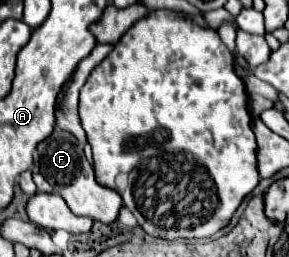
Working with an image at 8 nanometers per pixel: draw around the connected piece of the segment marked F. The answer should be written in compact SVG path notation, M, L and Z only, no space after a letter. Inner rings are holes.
M55 129L45 141L39 143L39 159L41 159L41 175L53 185L53 193L61 195L69 209L77 215L91 217L93 221L101 223L115 223L119 217L119 209L123 207L123 201L119 193L101 187L95 181L95 173L91 163L83 155L83 147L77 145L77 139L61 129Z

